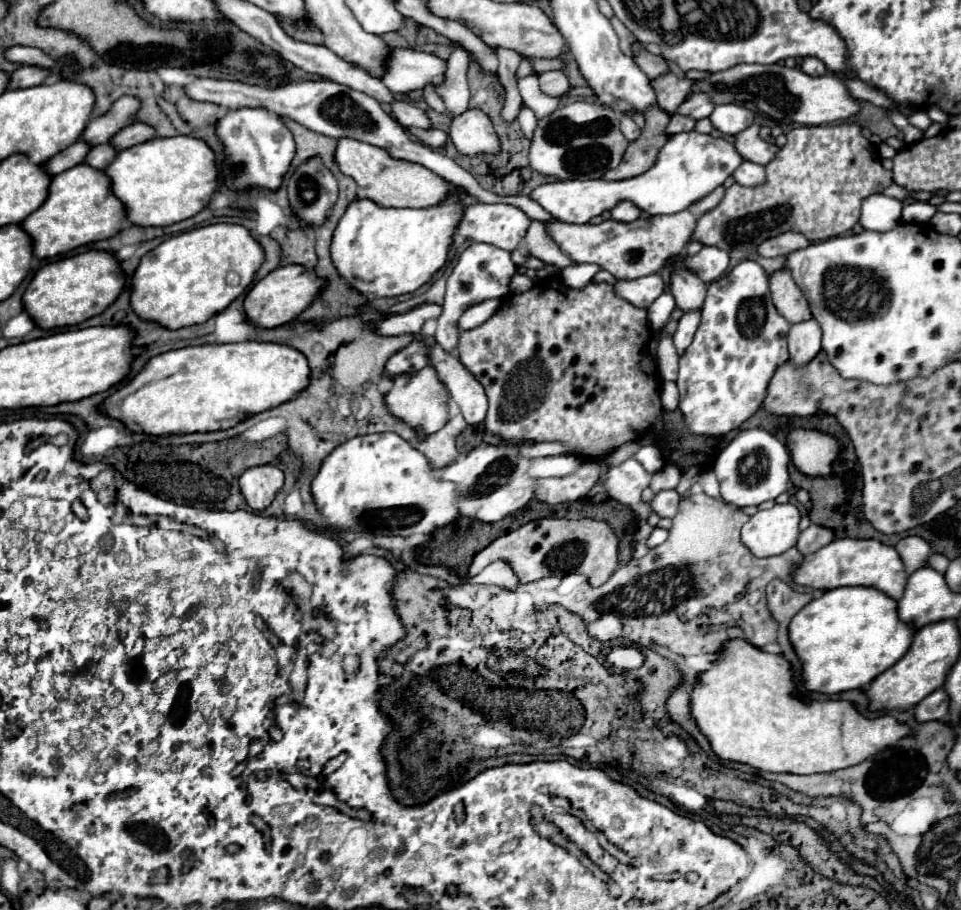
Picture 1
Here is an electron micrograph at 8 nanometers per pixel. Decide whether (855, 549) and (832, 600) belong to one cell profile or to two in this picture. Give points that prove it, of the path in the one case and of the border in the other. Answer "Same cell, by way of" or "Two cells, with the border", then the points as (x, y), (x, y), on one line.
Two cells, with the border (825, 591), (835, 590), (839, 587), (872, 587), (888, 595), (888, 598), (898, 602)

